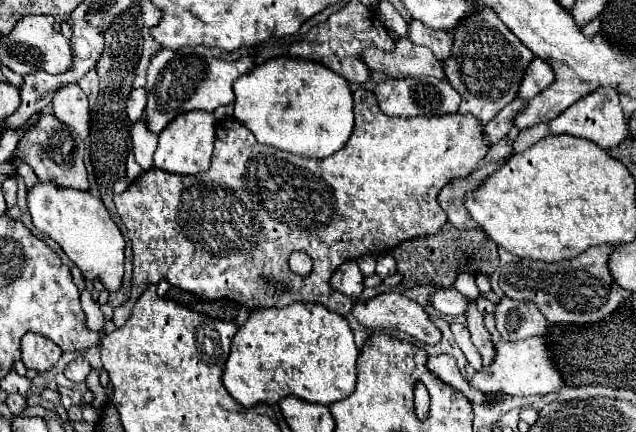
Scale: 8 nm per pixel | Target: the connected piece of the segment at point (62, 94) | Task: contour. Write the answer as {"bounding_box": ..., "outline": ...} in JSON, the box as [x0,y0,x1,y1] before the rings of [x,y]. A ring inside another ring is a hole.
{"bounding_box":[53,83,91,139],"outline":[[[71,83],[71,85],[65,85],[63,89],[59,89],[55,93],[53,113],[61,121],[65,121],[71,129],[75,129],[81,139],[87,139],[89,123],[91,123],[89,101],[87,101],[87,95],[83,93],[83,89],[79,85]]]}

